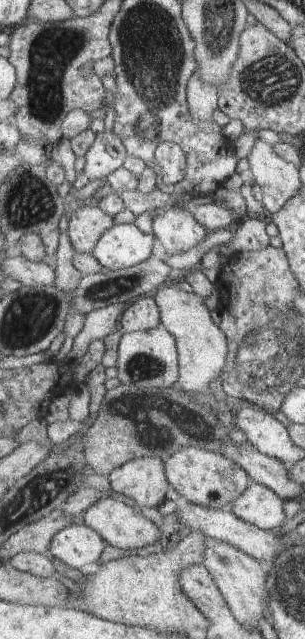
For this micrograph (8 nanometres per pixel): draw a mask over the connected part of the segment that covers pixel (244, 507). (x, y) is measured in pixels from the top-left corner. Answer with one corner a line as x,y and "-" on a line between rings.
252,483
241,497
233,501
237,517
263,530
278,530
286,517
280,495
265,485

